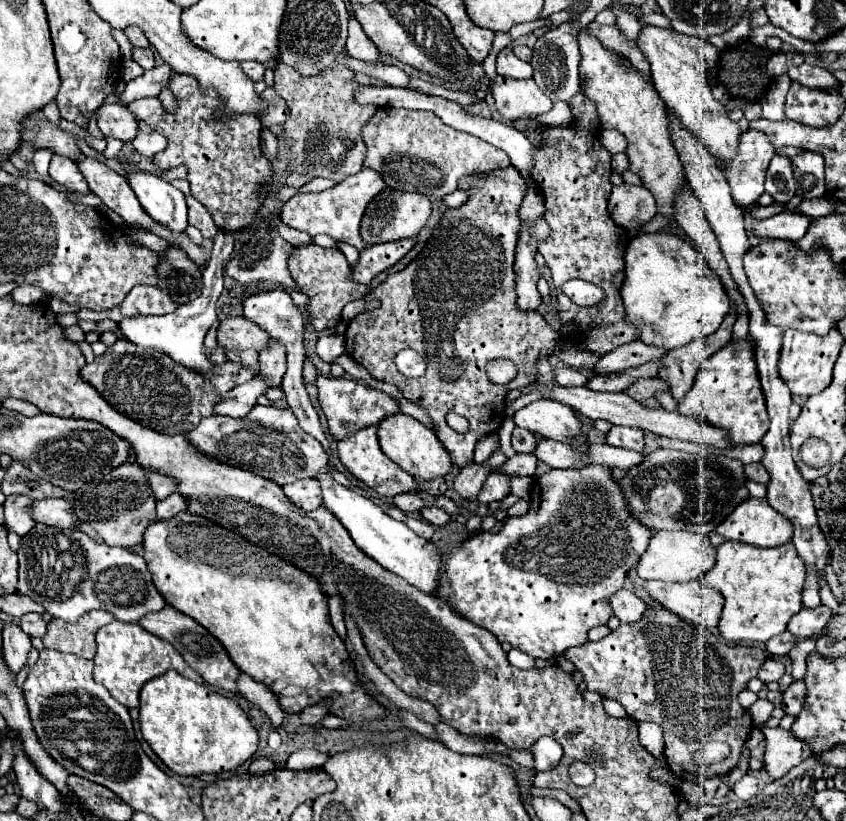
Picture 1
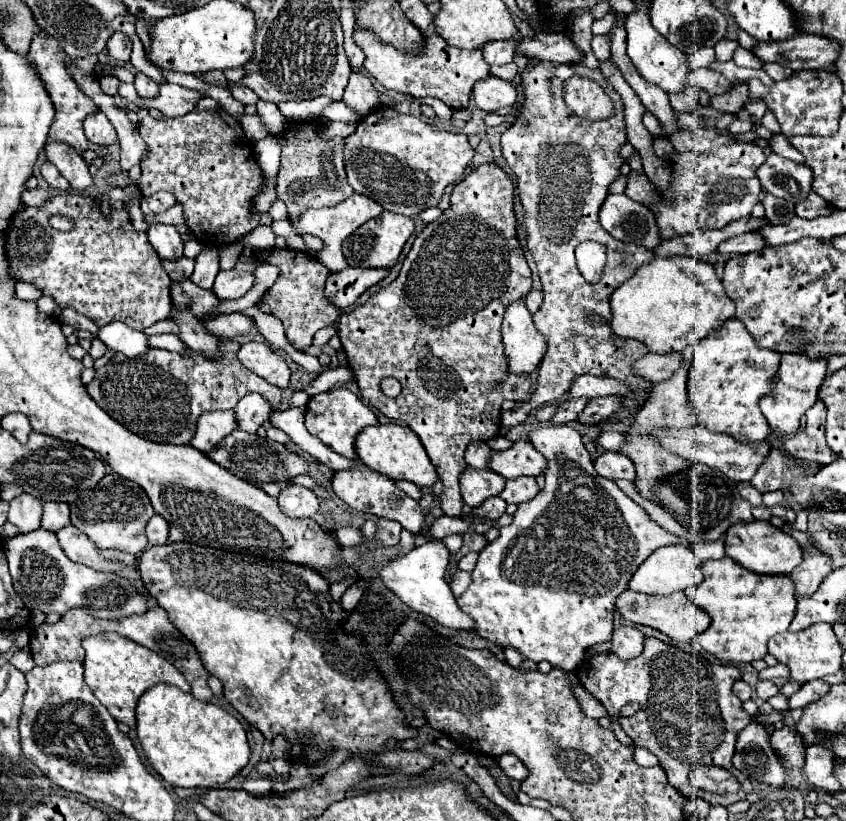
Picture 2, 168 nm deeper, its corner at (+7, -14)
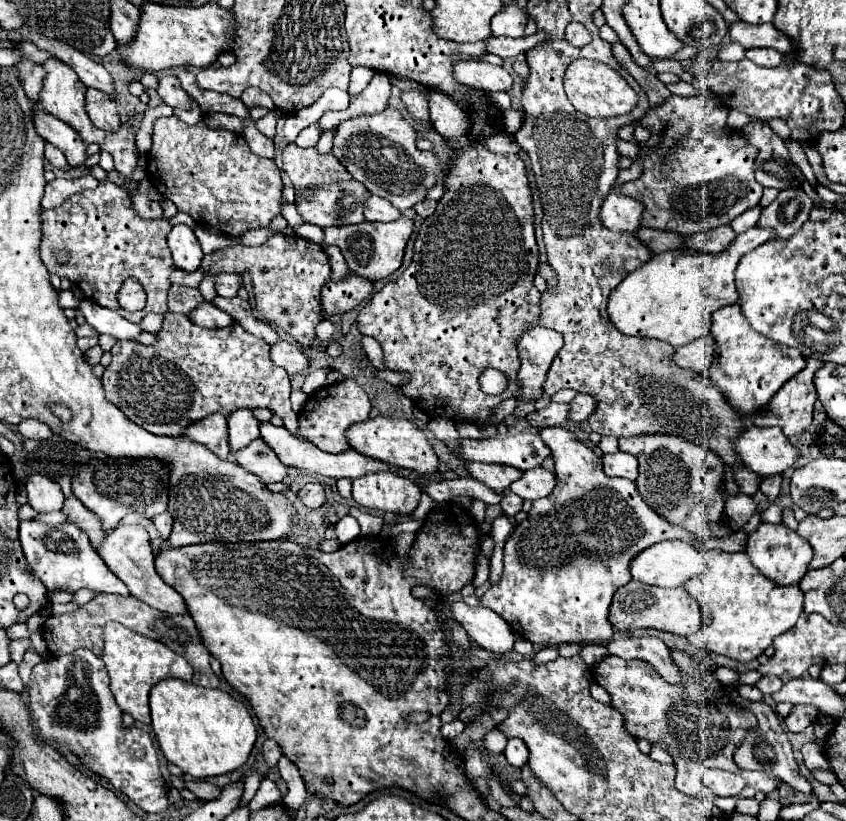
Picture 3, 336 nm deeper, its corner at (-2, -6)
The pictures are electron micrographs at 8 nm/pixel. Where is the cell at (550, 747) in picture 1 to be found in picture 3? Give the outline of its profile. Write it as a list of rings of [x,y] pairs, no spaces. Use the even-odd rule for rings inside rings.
[[[513,737],[513,739],[507,741],[507,747],[505,747],[503,753],[505,753],[507,761],[509,761],[513,767],[521,767],[521,765],[527,761],[527,757],[529,757],[527,745],[525,745],[521,739],[517,739],[517,737]]]

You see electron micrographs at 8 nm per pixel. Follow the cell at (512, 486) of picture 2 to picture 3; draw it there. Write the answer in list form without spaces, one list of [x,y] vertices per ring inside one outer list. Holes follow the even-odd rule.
[[[535,467],[523,473],[521,479],[517,479],[513,483],[513,487],[509,487],[515,495],[519,495],[521,499],[541,499],[547,497],[555,487],[555,475],[543,467]]]

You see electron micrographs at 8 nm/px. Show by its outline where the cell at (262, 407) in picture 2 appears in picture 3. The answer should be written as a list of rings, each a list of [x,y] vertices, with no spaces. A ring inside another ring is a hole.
[[[237,409],[233,415],[229,415],[231,451],[243,449],[255,439],[259,439],[259,421],[253,417],[251,409]]]

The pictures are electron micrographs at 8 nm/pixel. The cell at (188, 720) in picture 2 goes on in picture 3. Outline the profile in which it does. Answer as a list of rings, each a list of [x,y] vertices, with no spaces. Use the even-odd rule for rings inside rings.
[[[165,679],[151,689],[151,719],[155,737],[167,761],[195,779],[239,769],[249,759],[257,739],[245,703],[221,689],[207,689],[181,679]]]

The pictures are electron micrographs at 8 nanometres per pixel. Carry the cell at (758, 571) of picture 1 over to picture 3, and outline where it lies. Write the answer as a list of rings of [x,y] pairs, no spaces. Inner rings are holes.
[[[709,549],[703,553],[703,559],[705,559],[705,571],[689,579],[689,583],[685,583],[683,587],[699,603],[701,611],[711,615],[711,621],[705,623],[697,633],[687,637],[691,645],[695,645],[701,651],[705,649],[705,651],[747,663],[747,661],[757,659],[773,643],[777,635],[789,631],[797,623],[799,615],[803,613],[801,589],[797,585],[777,587],[775,583],[769,583],[769,579],[765,579],[765,575],[761,575],[761,571],[753,567],[747,553],[725,553],[719,549]]]

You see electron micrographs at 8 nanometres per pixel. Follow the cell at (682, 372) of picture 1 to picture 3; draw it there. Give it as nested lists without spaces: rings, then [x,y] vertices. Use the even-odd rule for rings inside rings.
[[[645,435],[645,437],[619,439],[619,451],[631,453],[639,461],[639,477],[637,477],[635,485],[637,485],[637,491],[643,497],[643,501],[669,523],[679,525],[685,531],[689,531],[691,535],[695,535],[699,539],[697,547],[701,549],[701,545],[707,539],[711,539],[709,525],[725,521],[725,499],[723,499],[723,489],[721,489],[723,477],[725,477],[723,461],[715,453],[711,453],[703,447],[697,447],[693,441],[683,441],[681,437],[673,437],[673,435]]]

